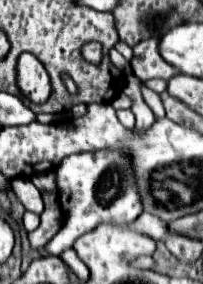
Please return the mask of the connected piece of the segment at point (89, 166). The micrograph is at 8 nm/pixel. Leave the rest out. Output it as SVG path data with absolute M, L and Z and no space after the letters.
M98 150L86 154L74 154L62 160L56 166L56 186L58 186L58 200L66 220L60 232L46 244L50 254L62 254L68 250L76 238L86 232L92 232L100 224L130 224L134 222L140 212L140 198L134 192L134 174L130 174L130 162L122 152L114 150Z

